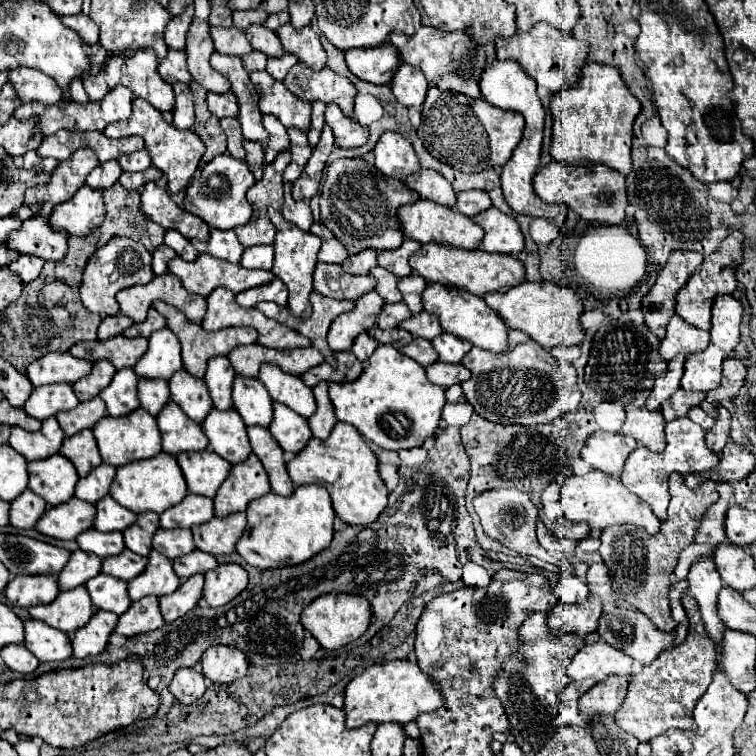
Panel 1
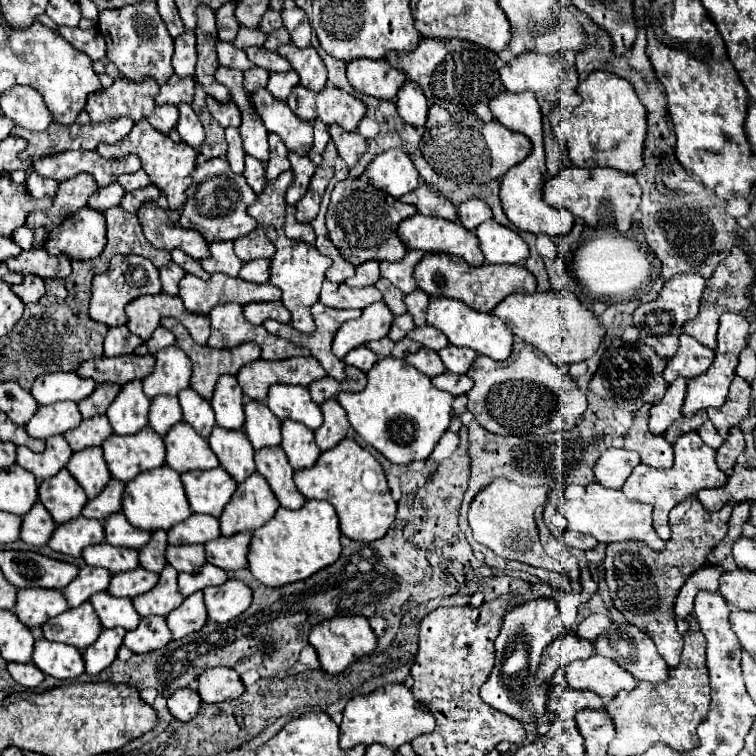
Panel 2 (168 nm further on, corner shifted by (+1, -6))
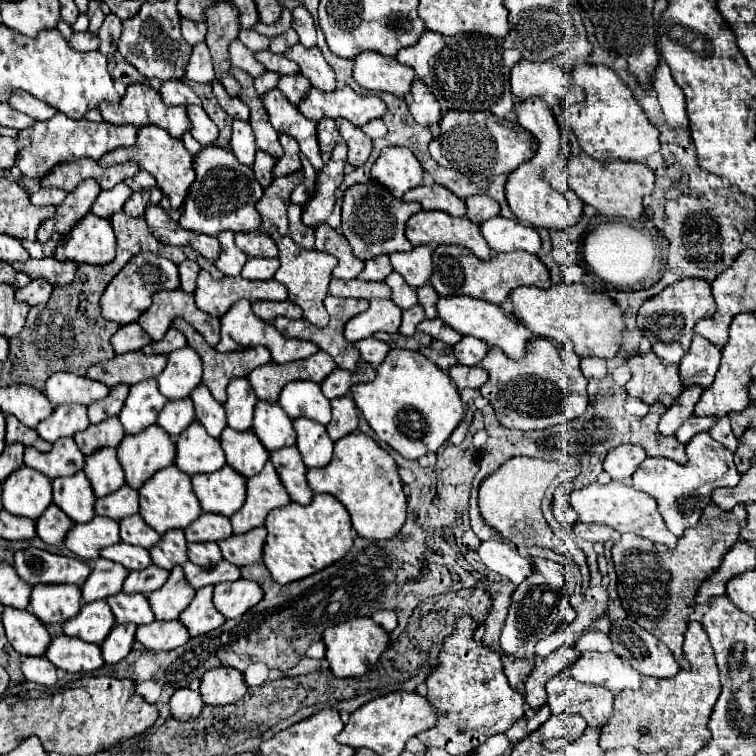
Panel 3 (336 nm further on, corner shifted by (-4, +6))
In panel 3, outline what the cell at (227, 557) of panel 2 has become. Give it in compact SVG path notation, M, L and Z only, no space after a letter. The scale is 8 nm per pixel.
M261 526L245 534L233 534L229 540L221 540L219 548L227 562L241 568L241 566L257 564L261 560L265 538L267 538L267 530Z

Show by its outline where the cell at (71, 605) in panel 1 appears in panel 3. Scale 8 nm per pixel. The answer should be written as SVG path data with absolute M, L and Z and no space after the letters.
M97 600L91 604L83 604L81 612L75 618L63 622L63 628L69 636L81 638L91 644L101 644L109 636L113 624L115 616L109 604L105 600Z

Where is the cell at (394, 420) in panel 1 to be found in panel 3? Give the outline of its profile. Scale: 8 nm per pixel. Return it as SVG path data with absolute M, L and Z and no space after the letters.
M389 350L387 358L377 368L377 378L353 386L351 396L379 440L407 460L437 452L465 416L459 390L451 378L415 350Z

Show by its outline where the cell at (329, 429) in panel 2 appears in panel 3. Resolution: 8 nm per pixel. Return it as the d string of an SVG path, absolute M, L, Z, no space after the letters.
M351 396L333 398L331 408L333 408L333 420L327 426L327 434L333 442L337 442L339 438L357 430L359 416L357 416L357 406Z

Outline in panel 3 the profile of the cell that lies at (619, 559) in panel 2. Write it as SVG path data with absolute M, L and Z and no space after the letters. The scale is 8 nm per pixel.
M709 504L709 508L703 510L697 528L687 530L673 550L633 534L619 536L619 540L613 544L613 562L619 578L617 592L623 610L627 612L629 620L647 632L653 632L653 636L667 644L681 670L691 668L683 656L683 636L691 622L691 614L695 612L695 596L701 580L715 572L717 564L721 564L721 556L725 556L729 546L739 540L743 526L745 504L737 504L737 508L731 512L721 510L717 504Z

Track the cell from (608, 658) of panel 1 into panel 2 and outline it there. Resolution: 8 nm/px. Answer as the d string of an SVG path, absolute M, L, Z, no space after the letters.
M594 654L588 660L576 660L576 664L568 664L566 666L566 680L576 690L592 690L598 696L608 698L608 700L614 698L620 690L632 690L632 688L636 688L636 678L628 670L620 668L620 664L608 660L608 658L600 656L600 654Z

